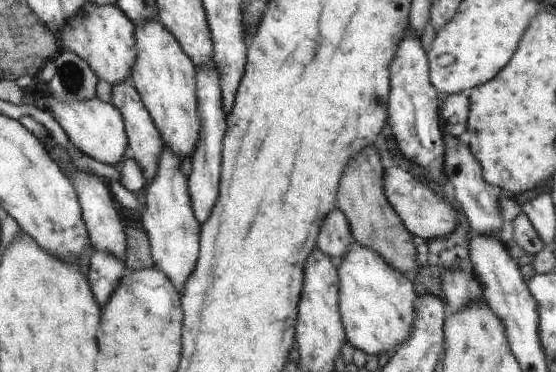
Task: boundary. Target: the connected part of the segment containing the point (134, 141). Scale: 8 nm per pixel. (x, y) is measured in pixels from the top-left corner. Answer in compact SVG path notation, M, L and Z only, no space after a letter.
M130 81L113 86L111 98L113 98L111 104L117 106L117 109L120 109L124 117L126 133L129 137L128 155L138 163L146 179L146 185L149 185L156 177L162 152L165 149L163 135L160 133L155 121L153 121L153 117L146 109L140 92Z

